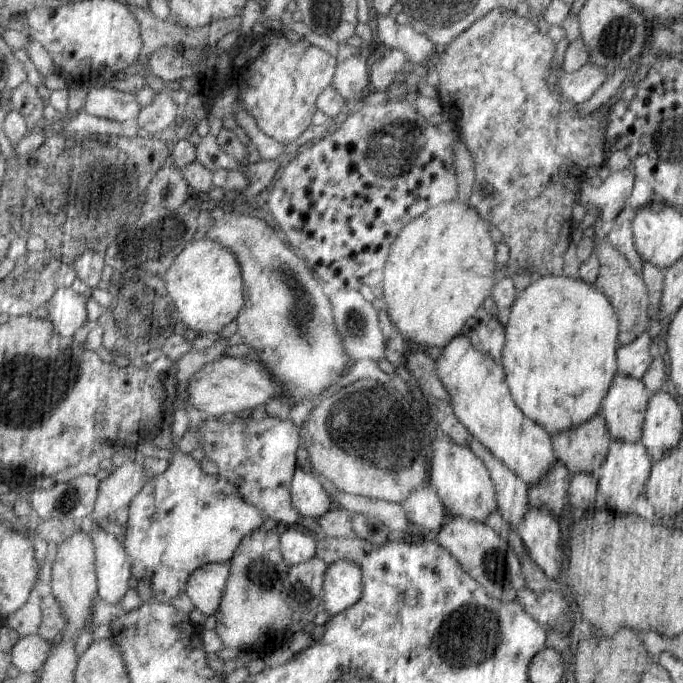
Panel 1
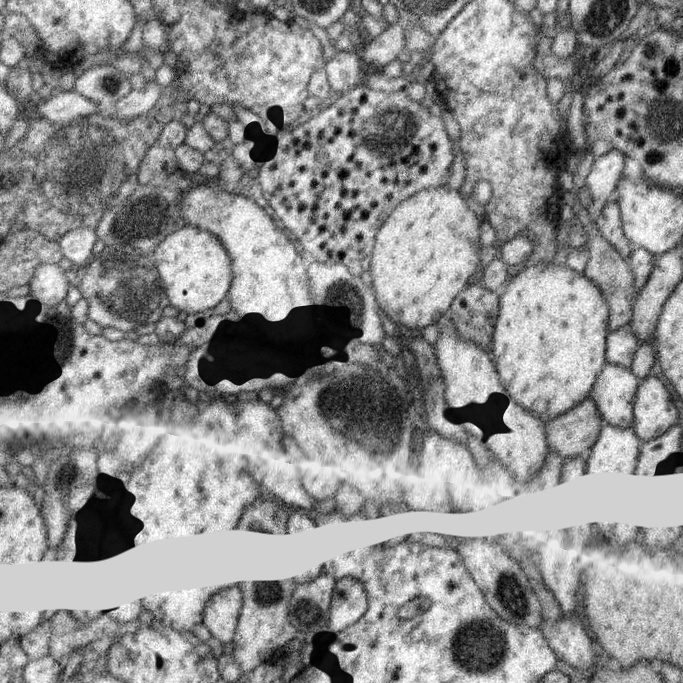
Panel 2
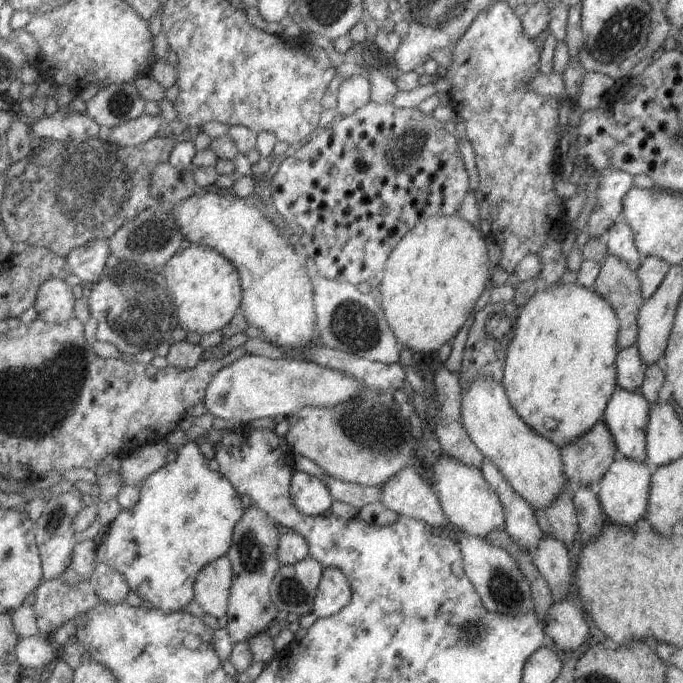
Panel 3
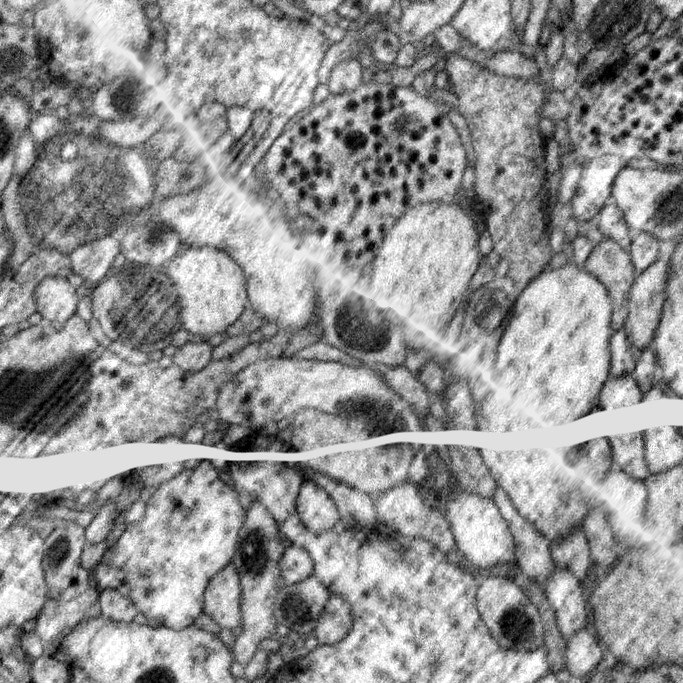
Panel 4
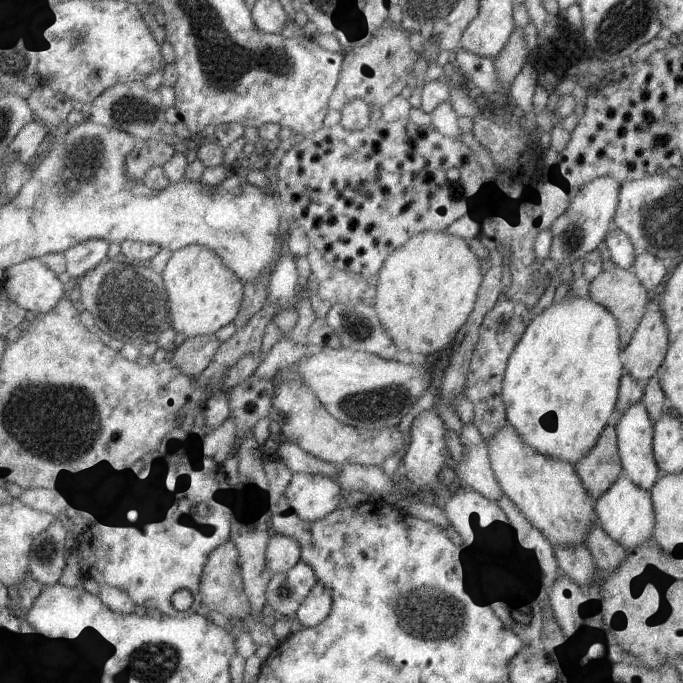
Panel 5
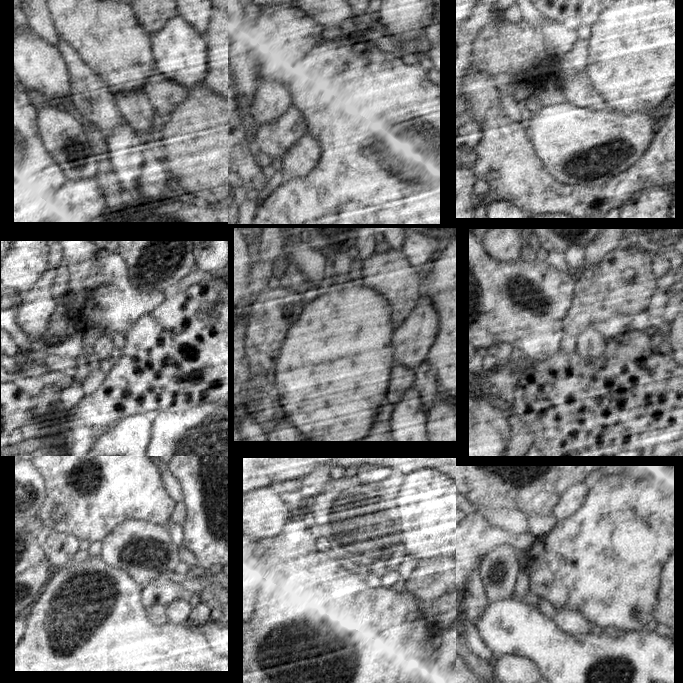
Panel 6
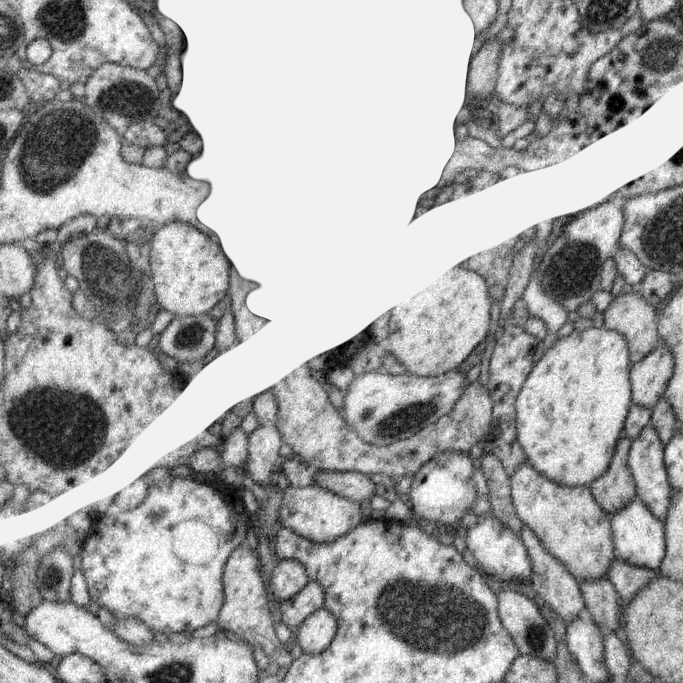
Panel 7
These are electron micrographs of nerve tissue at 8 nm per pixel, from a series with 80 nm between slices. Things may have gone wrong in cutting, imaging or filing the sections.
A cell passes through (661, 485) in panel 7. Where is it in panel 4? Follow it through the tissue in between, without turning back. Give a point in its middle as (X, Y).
(620, 399)

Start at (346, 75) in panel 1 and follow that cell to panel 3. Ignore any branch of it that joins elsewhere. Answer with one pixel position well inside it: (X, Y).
(355, 92)

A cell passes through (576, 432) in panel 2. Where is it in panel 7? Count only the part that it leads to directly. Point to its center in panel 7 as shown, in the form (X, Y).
(614, 490)

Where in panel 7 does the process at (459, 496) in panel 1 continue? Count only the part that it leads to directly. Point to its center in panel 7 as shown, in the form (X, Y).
(500, 553)

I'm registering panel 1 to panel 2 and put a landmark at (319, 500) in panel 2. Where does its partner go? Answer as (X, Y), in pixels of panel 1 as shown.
(312, 517)

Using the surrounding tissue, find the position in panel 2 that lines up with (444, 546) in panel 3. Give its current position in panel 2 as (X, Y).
(454, 556)

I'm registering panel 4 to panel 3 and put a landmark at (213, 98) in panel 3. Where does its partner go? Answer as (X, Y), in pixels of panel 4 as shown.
(205, 77)

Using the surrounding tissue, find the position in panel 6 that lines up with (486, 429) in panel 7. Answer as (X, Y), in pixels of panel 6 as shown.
(249, 395)

